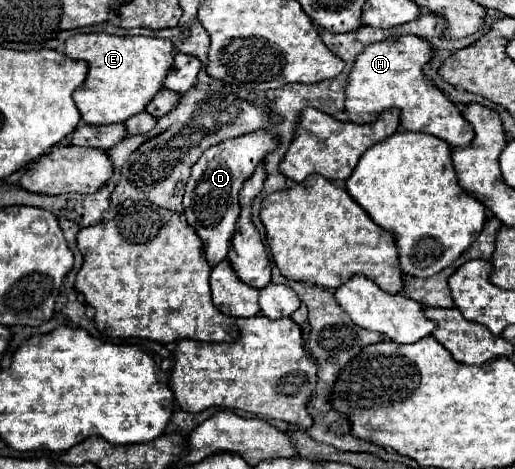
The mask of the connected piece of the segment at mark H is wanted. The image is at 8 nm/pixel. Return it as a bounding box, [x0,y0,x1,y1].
[345,36,473,146]

